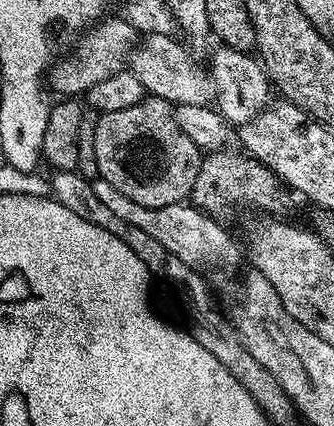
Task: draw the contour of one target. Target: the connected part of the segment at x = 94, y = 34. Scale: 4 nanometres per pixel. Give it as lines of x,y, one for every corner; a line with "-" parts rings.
124,16
113,17
106,17
104,20
88,27
80,35
80,38
82,37
81,47
78,48
77,54
63,59
58,66
56,63
48,71
47,86
54,95
88,95
89,90
95,88
95,84
99,84
99,80
107,80
107,76
115,76
115,72
126,69
129,56
133,53
139,41
139,31

